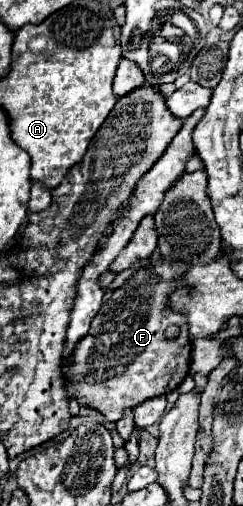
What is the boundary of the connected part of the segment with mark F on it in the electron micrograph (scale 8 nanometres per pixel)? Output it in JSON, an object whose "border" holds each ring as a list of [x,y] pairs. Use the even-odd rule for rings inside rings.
{"border":[[[165,258],[155,260],[103,302],[91,322],[91,334],[87,334],[87,338],[79,342],[79,350],[75,350],[75,366],[71,366],[71,370],[65,368],[71,398],[77,398],[81,406],[99,410],[107,420],[117,422],[125,408],[135,408],[179,386],[189,370],[191,340],[187,338],[185,318],[163,310],[163,302],[167,302],[167,282],[187,268],[189,266],[171,266],[171,260]],[[171,324],[179,326],[175,340],[165,336]]]}

